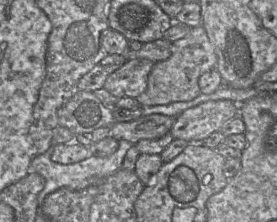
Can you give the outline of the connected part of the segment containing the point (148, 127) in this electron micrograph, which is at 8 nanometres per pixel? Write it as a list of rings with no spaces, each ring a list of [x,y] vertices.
[[[155,113],[130,122],[114,122],[109,136],[135,145],[140,140],[158,139],[170,133],[174,120],[173,117]]]

